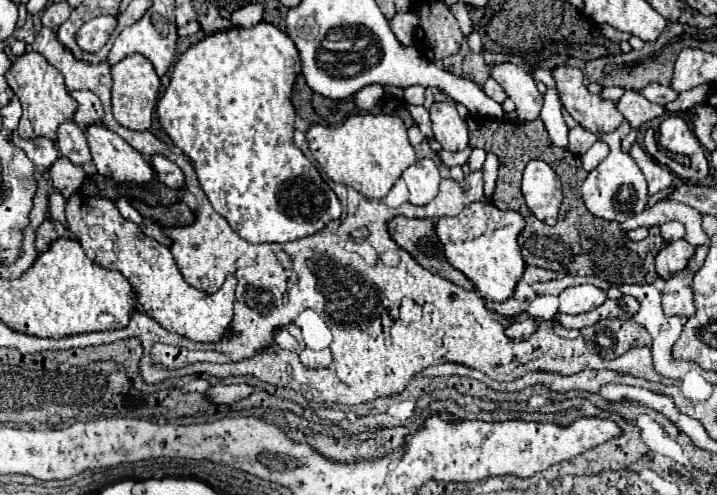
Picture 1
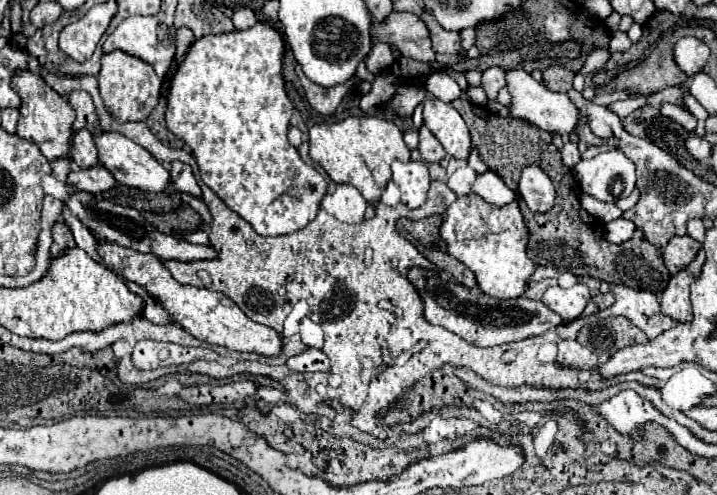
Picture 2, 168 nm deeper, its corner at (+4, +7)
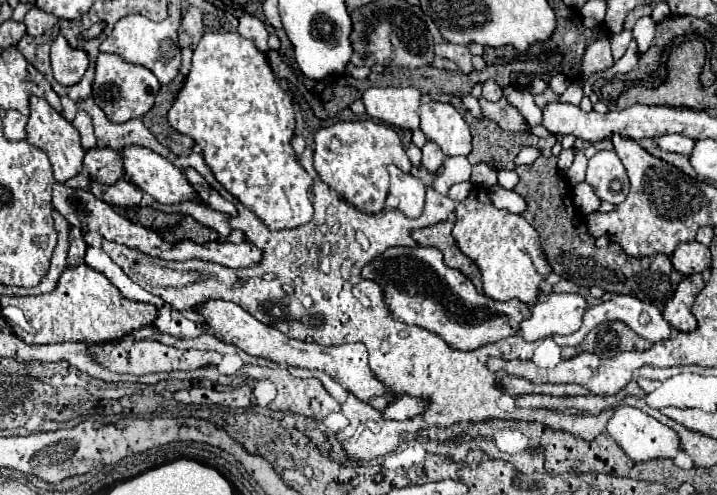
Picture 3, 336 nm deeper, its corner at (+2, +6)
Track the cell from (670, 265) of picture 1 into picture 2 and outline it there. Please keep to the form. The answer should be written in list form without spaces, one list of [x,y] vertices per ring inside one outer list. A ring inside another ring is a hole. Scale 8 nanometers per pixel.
[[[689,235],[683,237],[673,237],[665,247],[663,247],[663,263],[671,273],[679,273],[685,269],[697,255],[701,243],[691,239]]]

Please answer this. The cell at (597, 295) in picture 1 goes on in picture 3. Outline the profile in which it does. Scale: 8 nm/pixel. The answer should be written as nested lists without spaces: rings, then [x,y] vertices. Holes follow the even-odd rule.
[[[551,294],[531,308],[531,316],[521,322],[521,338],[525,342],[547,336],[569,336],[581,328],[585,298],[581,294]]]

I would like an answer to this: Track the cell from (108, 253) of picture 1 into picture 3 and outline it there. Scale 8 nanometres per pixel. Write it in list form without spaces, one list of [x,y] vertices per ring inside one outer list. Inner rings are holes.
[[[209,300],[207,304],[197,308],[197,314],[201,314],[207,320],[211,332],[217,338],[221,338],[227,344],[239,346],[243,352],[247,352],[251,356],[269,358],[283,366],[323,370],[333,380],[337,380],[341,386],[345,386],[345,390],[349,390],[357,400],[371,404],[375,410],[379,410],[385,420],[411,420],[415,416],[425,414],[425,410],[429,408],[429,402],[425,398],[413,398],[409,394],[395,396],[393,390],[389,390],[385,386],[385,382],[377,380],[373,376],[373,372],[369,370],[367,348],[361,342],[341,344],[341,346],[321,346],[317,342],[293,340],[293,338],[287,338],[285,334],[281,334],[279,330],[261,324],[257,318],[253,318],[249,312],[245,312],[241,306],[237,306],[233,302],[225,302],[225,300]]]

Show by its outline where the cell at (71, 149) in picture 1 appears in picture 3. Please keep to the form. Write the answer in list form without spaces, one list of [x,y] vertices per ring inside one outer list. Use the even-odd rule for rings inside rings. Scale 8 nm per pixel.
[[[111,148],[87,150],[83,160],[83,174],[91,180],[111,186],[123,178],[123,156]]]

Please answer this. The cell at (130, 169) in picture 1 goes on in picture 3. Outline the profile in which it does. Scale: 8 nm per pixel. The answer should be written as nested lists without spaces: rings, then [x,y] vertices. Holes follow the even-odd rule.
[[[127,146],[121,150],[121,154],[123,154],[123,162],[125,162],[125,176],[135,186],[139,186],[145,194],[153,196],[155,202],[159,202],[159,204],[179,204],[179,202],[187,202],[187,200],[201,202],[195,188],[185,178],[183,170],[173,166],[171,160],[163,158],[161,154],[157,154],[149,148],[139,148],[139,146]]]

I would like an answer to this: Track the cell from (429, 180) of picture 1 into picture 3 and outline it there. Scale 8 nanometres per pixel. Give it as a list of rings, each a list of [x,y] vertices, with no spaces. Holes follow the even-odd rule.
[[[389,166],[391,176],[391,188],[389,192],[399,198],[399,210],[407,218],[417,218],[423,212],[423,200],[425,200],[425,186],[413,176],[401,172],[397,166]]]

